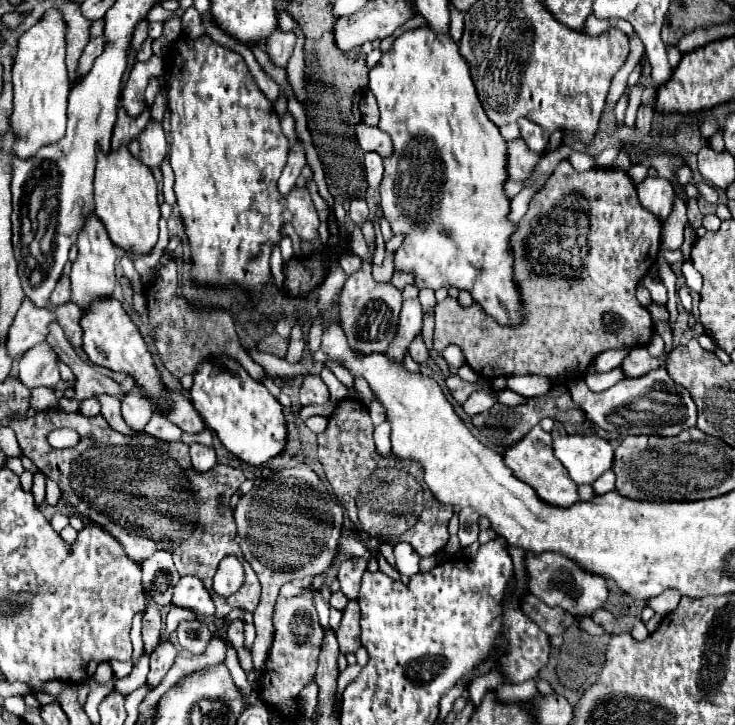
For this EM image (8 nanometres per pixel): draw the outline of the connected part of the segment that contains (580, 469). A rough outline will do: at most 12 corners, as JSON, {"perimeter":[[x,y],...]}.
{"perimeter":[[597,435],[553,439],[577,485],[611,469],[613,445]]}

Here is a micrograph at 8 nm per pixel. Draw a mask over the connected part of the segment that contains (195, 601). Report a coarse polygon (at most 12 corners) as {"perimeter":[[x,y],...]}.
{"perimeter":[[181,577],[173,603],[213,615],[215,605],[203,583]]}

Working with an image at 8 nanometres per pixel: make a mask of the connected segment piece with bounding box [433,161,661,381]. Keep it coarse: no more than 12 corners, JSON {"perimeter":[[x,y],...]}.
{"perimeter":[[567,161],[513,233],[525,323],[435,306],[483,379],[647,345],[661,221]]}

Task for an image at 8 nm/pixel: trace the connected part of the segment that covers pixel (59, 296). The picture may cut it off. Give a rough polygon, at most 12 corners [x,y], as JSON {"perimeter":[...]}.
{"perimeter":[[69,277],[59,279],[51,295],[51,307],[67,303],[71,297]]}

